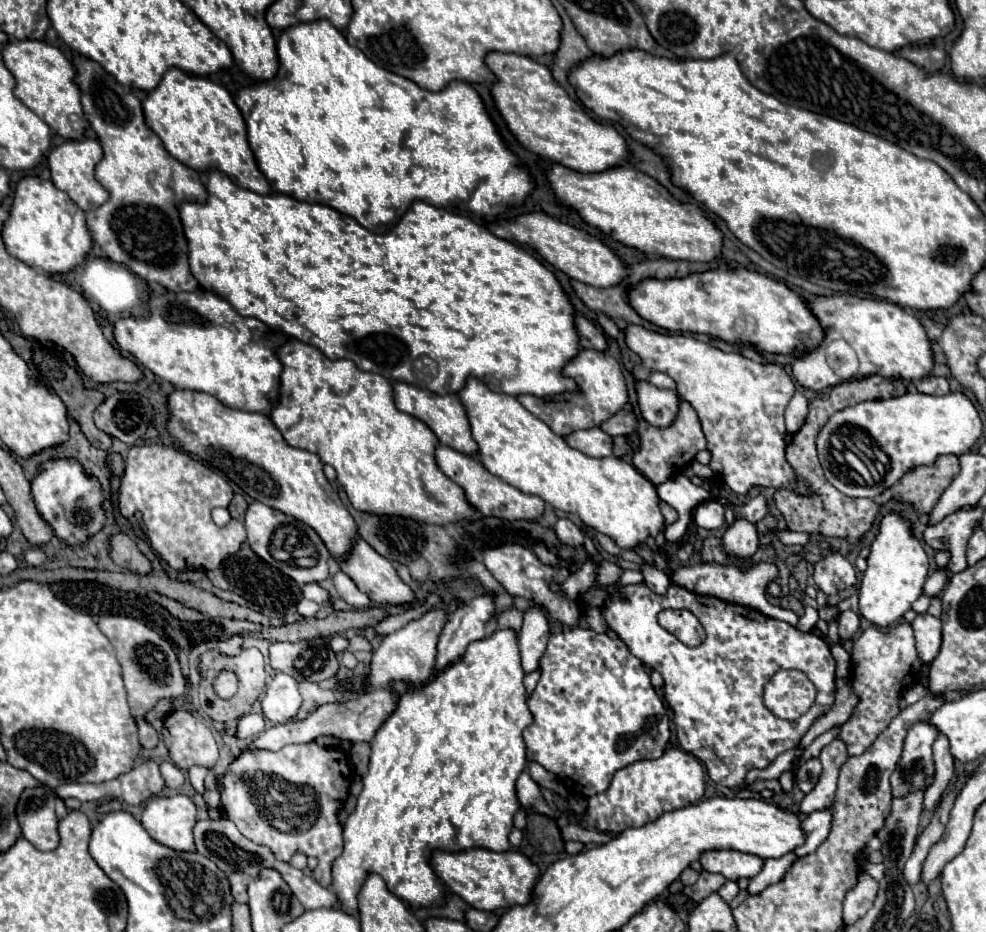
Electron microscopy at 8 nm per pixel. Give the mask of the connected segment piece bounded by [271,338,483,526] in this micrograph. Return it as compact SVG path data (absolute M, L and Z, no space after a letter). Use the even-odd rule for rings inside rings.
M295 338L283 344L277 350L277 356L285 370L281 374L281 398L273 406L271 420L291 446L315 452L323 464L331 464L337 470L337 480L347 492L353 508L377 516L411 518L433 526L471 522L483 516L467 502L463 488L437 468L437 436L425 422L397 410L393 400L393 384L387 378L377 372L359 370L353 360L329 360L311 344Z

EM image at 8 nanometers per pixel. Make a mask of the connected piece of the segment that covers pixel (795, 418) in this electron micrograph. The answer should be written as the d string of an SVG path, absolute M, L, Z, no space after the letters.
M797 390L785 410L787 434L795 434L801 428L801 424L805 422L805 416L807 416L807 398L803 396L801 390Z

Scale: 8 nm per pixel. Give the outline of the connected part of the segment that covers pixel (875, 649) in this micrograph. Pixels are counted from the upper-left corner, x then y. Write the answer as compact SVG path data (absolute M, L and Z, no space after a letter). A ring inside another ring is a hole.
M897 624L889 630L881 630L877 626L867 628L861 634L861 638L853 642L851 658L853 658L851 680L853 680L855 694L859 696L859 704L855 706L853 716L841 726L839 738L847 744L847 752L851 756L859 756L897 716L899 712L897 700L907 686L919 680L923 662L917 656L913 630L909 624Z

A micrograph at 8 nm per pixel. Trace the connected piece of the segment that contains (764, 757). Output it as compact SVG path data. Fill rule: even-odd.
M645 584L625 586L603 606L603 618L635 658L663 676L665 700L673 711L679 744L705 764L713 782L758 793L770 789L775 794L783 794L778 779L746 784L745 774L751 768L767 768L779 754L795 748L811 724L831 710L835 700L835 660L823 638L813 632L799 632L781 620L761 616L757 610L713 596L701 596L677 584L671 584L665 596L657 596ZM668 608L685 608L701 620L707 634L701 646L683 646L657 624L657 614ZM785 668L805 672L817 688L815 704L793 722L777 718L763 704L765 684L775 672Z

